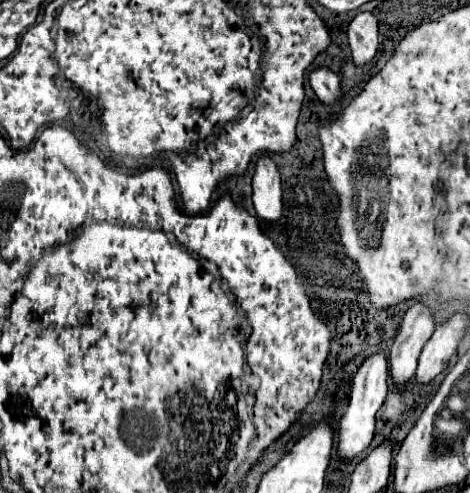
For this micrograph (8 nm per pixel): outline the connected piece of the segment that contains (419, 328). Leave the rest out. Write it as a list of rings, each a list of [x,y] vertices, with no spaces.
[[[416,303],[402,319],[400,331],[390,347],[390,379],[396,387],[406,387],[416,373],[416,361],[424,343],[434,333],[434,317],[428,307]]]

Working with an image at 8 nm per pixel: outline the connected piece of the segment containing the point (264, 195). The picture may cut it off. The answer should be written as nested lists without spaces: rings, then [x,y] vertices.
[[[264,155],[258,159],[252,179],[254,189],[254,207],[258,217],[264,217],[266,221],[276,221],[282,215],[282,179],[276,163]]]

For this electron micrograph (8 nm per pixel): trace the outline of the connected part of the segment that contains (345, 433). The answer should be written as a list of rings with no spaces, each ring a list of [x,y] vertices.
[[[376,353],[364,361],[364,365],[358,369],[352,381],[352,391],[350,391],[350,401],[348,407],[340,419],[338,425],[338,449],[336,457],[340,461],[350,461],[358,457],[374,439],[376,435],[376,411],[382,407],[384,397],[388,393],[388,361],[382,353]]]

